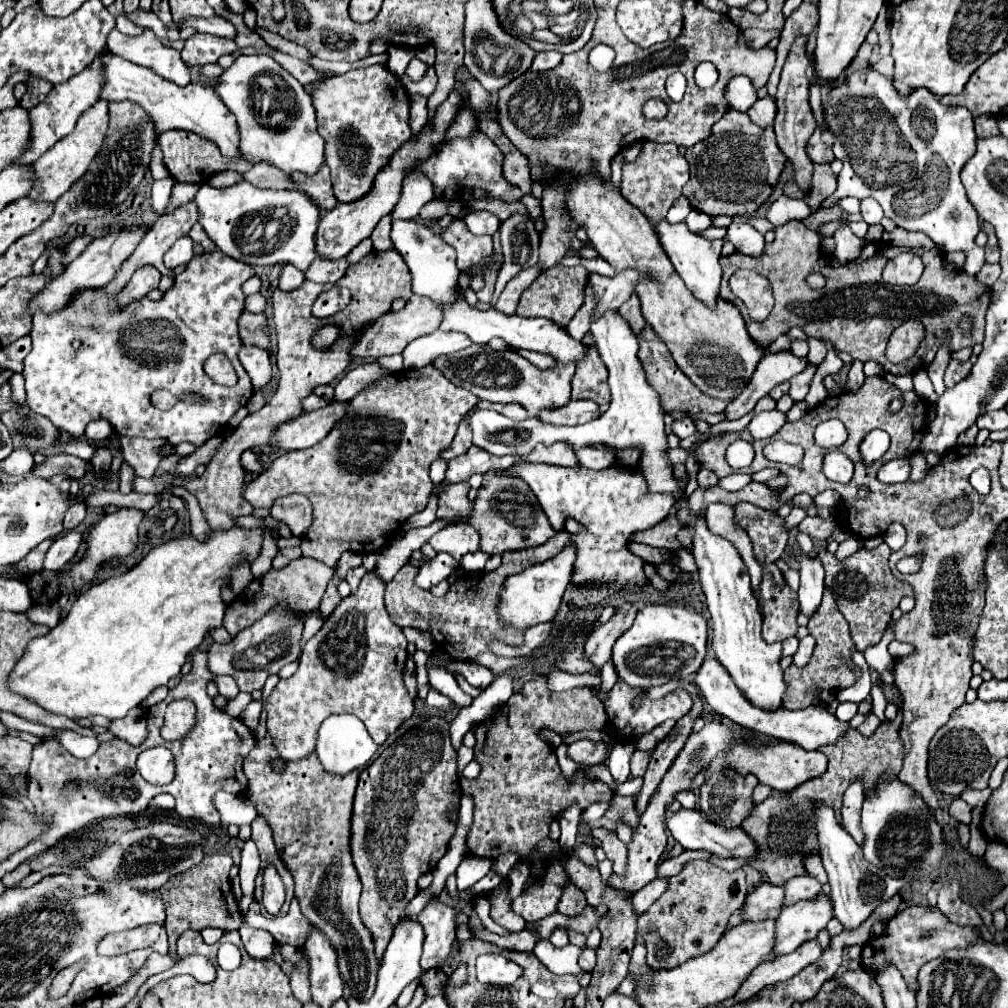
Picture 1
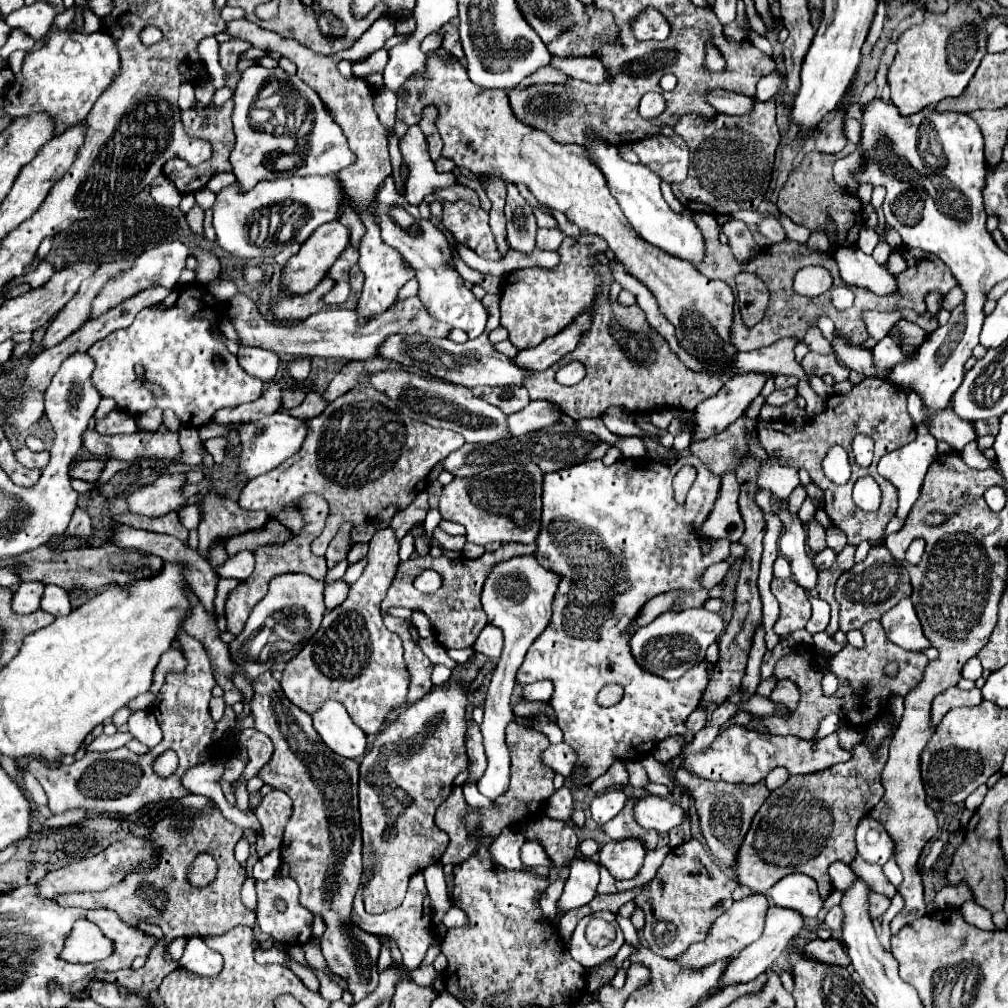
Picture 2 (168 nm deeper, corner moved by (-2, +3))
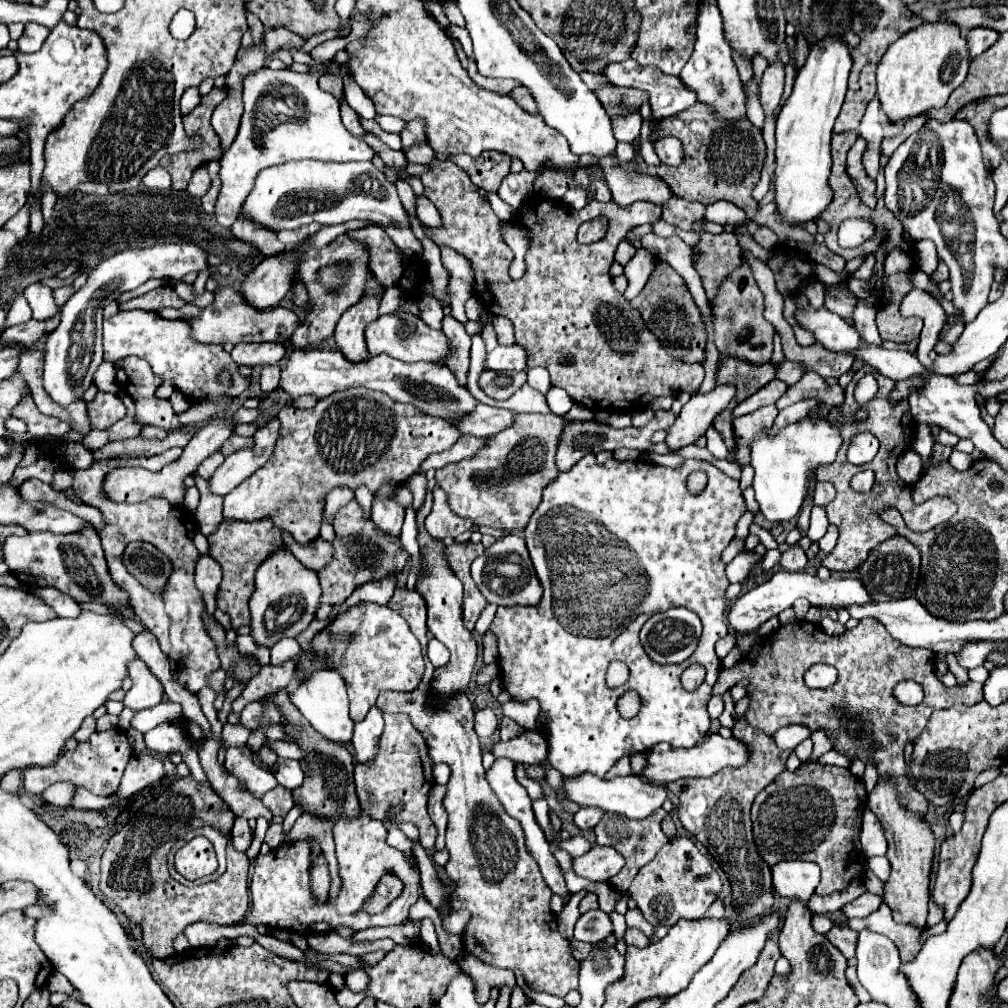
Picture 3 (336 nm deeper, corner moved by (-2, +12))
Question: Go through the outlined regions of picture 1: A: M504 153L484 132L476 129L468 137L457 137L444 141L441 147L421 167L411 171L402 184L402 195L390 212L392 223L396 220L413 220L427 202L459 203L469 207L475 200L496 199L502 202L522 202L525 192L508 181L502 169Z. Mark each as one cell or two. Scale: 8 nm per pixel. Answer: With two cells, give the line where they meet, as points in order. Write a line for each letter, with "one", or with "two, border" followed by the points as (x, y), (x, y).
A: two, border (420, 167), (421, 173), (432, 185), (433, 199)

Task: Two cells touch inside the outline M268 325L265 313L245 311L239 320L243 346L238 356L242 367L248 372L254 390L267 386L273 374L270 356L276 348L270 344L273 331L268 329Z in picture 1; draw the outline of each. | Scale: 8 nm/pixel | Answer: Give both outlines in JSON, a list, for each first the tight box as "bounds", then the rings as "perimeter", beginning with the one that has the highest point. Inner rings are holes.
[{"bounds":[239,311,276,355],"perimeter":[[[245,311],[239,320],[239,333],[243,345],[263,348],[271,355],[276,348],[270,344],[273,331],[268,329],[268,316],[265,313],[253,314]]]},{"bounds":[238,345,273,390],"perimeter":[[[243,345],[238,356],[242,367],[248,372],[254,390],[261,390],[267,386],[273,374],[271,354],[263,348]]]}]

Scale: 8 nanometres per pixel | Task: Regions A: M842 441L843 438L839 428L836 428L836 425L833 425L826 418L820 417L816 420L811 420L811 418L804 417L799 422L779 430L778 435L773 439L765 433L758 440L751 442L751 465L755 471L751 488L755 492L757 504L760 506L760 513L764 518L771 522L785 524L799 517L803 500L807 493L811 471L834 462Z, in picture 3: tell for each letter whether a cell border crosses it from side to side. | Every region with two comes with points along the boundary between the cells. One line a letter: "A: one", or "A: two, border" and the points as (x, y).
A: one

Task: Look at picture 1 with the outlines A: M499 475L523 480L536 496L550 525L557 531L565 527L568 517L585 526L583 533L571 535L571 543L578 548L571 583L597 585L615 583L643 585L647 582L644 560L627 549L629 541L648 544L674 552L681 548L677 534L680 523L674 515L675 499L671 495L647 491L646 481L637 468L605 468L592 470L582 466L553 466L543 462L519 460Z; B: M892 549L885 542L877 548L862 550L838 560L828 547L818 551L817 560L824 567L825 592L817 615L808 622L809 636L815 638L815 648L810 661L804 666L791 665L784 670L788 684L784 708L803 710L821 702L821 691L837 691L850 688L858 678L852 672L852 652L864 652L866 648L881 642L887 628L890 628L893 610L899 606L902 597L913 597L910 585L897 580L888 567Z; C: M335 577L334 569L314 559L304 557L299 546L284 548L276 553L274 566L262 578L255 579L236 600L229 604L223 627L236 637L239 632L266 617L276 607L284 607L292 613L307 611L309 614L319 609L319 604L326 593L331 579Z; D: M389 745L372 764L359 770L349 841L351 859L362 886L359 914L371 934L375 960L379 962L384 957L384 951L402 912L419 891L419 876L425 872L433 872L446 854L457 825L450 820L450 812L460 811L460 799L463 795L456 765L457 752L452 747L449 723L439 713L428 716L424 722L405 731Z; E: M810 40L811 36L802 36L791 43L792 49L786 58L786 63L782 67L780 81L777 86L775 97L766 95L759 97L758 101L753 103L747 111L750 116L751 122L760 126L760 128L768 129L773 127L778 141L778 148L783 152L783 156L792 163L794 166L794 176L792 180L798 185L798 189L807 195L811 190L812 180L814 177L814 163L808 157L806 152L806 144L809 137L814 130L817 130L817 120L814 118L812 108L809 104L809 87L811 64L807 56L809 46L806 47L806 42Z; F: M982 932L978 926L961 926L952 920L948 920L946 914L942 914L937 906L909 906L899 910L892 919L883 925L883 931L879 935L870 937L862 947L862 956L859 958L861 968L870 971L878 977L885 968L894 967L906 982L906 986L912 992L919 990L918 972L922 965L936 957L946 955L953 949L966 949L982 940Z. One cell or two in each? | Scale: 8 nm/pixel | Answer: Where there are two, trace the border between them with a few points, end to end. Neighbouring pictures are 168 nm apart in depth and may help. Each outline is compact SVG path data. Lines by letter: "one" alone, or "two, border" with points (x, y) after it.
A: two, border (673, 510), (651, 527), (636, 530), (629, 540)
B: two, border (826, 590), (830, 593), (834, 605), (847, 622), (857, 649)
C: two, border (303, 555), (292, 559), (281, 568), (273, 566)
D: one
E: two, border (775, 97), (776, 114), (773, 127)
F: one

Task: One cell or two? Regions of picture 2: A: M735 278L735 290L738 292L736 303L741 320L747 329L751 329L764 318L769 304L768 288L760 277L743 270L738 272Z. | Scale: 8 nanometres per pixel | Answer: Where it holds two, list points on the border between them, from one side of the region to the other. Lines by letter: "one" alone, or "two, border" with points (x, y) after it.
A: one

